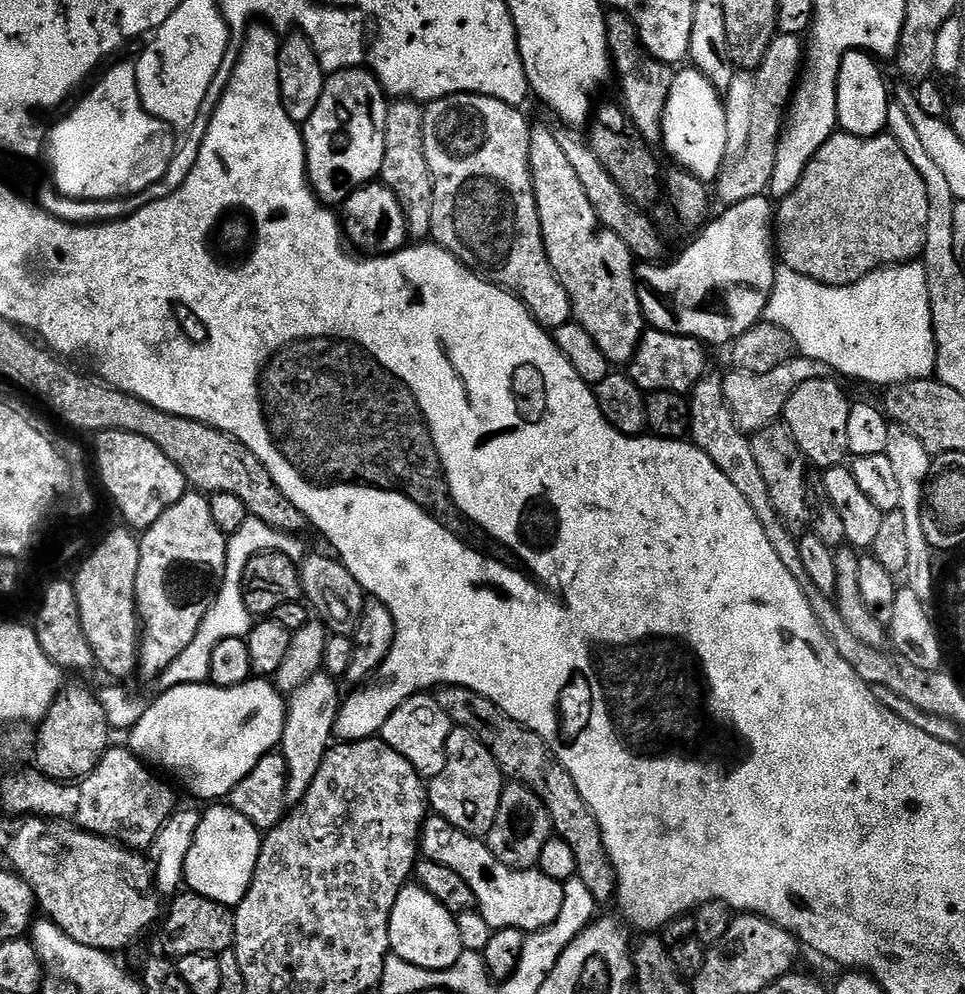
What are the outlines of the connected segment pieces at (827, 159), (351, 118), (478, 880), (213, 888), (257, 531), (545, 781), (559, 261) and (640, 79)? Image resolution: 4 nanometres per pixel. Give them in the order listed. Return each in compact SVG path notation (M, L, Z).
M843 130L833 132L831 138L821 146L818 154L814 154L814 158L806 166L798 186L789 196L783 197L779 204L774 212L775 251L778 253L779 263L819 284L835 288L850 286L857 284L872 272L878 271L879 268L893 268L895 264L911 264L923 257L926 246L926 222L930 218L930 198L926 194L926 182L922 182L922 174L918 174L918 170L914 170L910 158L906 158L906 154L902 154L902 146L898 146L898 142L887 134L851 136Z
M363 67L345 68L343 72L333 72L325 79L322 98L318 98L318 106L314 106L314 114L310 114L308 121L302 125L304 157L308 163L308 183L312 185L312 190L316 193L316 198L321 204L325 206L343 205L344 200L354 190L358 190L364 184L373 183L379 177L382 170L382 158L386 158L386 114L388 113L389 103L389 97L386 95L384 89L381 88L379 80Z
M429 815L420 830L420 847L423 859L450 866L470 886L476 899L476 908L494 930L513 928L525 934L548 928L562 910L564 885L539 870L518 872L494 858L483 839L468 836L450 826L441 816Z
M214 804L207 808L201 815L198 832L187 855L185 885L189 891L202 894L220 905L235 908L245 897L252 881L263 837L261 831L231 805Z
M251 518L242 522L242 527L233 536L228 537L226 570L216 600L210 606L206 618L202 618L202 626L198 626L198 634L194 634L194 642L190 642L190 646L186 646L186 650L182 650L182 654L178 654L174 662L170 662L167 670L160 673L158 684L161 684L159 686L161 689L177 688L183 684L202 684L208 680L210 657L214 655L214 646L218 646L218 642L226 642L226 638L243 640L252 630L254 617L250 614L250 610L246 610L246 602L242 598L242 574L246 570L246 562L250 562L250 558L263 552L281 552L291 560L303 561L306 549L300 539L299 535L279 532L266 526L266 522Z
M444 686L435 693L438 706L446 710L446 714L452 719L457 728L469 728L494 754L494 762L498 762L500 773L509 781L524 784L546 806L546 810L552 819L553 833L570 850L574 850L574 862L576 863L575 879L581 880L590 890L590 894L596 900L597 905L604 906L608 899L613 899L616 892L616 871L612 865L612 859L608 857L608 851L602 838L602 830L594 818L594 814L586 806L582 794L578 794L578 786L574 786L574 778L562 766L562 762L534 734L529 728L523 728L519 722L500 709L494 702L490 702L482 694L478 694L469 688Z
M538 126L532 128L530 170L538 206L538 218L544 235L544 249L558 282L562 282L570 298L575 323L583 326L586 334L590 334L590 338L598 342L598 350L602 350L609 365L631 364L632 355L635 354L640 339L644 337L646 331L644 311L638 302L632 251L626 246L626 242L622 242L622 238L618 238L618 234L598 230L594 206L590 206L590 198L586 198L586 190L582 190L582 181L578 179L578 173L574 170L574 166L570 166L562 146L558 146L555 131L547 132L546 129Z
M609 11L605 15L604 21L608 35L608 53L612 55L612 67L618 80L620 76L620 92L624 95L625 109L623 108L623 111L645 141L659 141L664 126L666 97L674 86L673 69L660 60L655 60L644 49L636 27L626 13Z

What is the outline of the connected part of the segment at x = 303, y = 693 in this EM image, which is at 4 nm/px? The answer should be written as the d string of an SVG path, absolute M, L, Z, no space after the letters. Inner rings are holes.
M321 670L302 682L302 686L298 686L298 690L287 697L284 733L278 751L288 767L286 798L289 805L299 804L306 790L310 790L310 782L314 782L314 774L318 774L318 766L322 766L322 758L333 743L336 719L342 703L342 691L336 684L339 683Z

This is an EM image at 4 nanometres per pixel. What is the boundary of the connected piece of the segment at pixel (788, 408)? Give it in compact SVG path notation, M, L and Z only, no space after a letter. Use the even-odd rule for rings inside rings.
M829 378L802 382L802 386L790 394L790 402L786 402L782 417L782 424L788 427L787 435L796 445L799 455L817 470L844 464L850 456L852 440L848 437L846 425L850 423L852 404L834 381Z

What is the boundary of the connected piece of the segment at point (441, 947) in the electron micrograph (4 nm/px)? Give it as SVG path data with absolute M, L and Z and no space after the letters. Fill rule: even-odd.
M405 886L394 902L394 910L390 914L390 948L398 958L435 972L454 966L464 951L458 938L456 917L442 906L442 902L438 902L438 898L419 886Z

